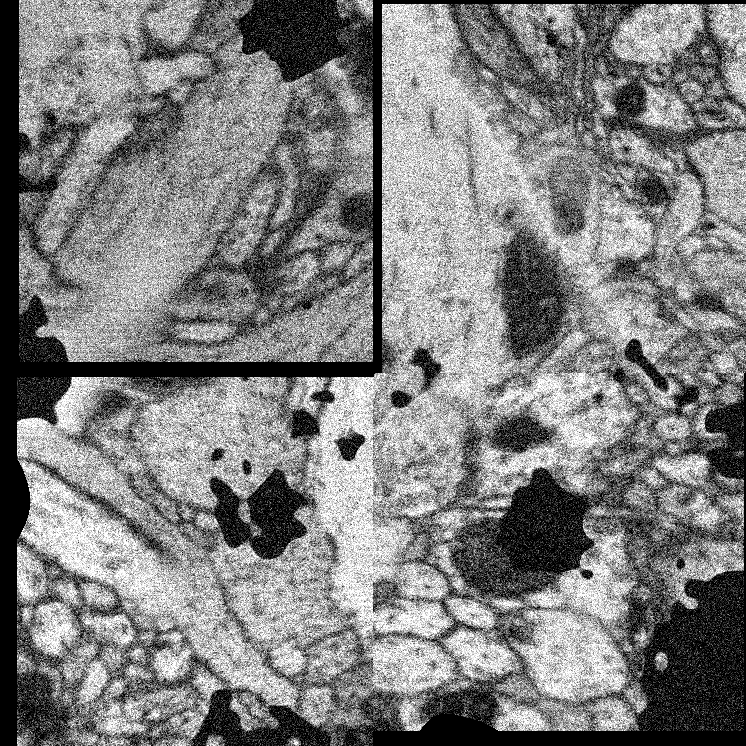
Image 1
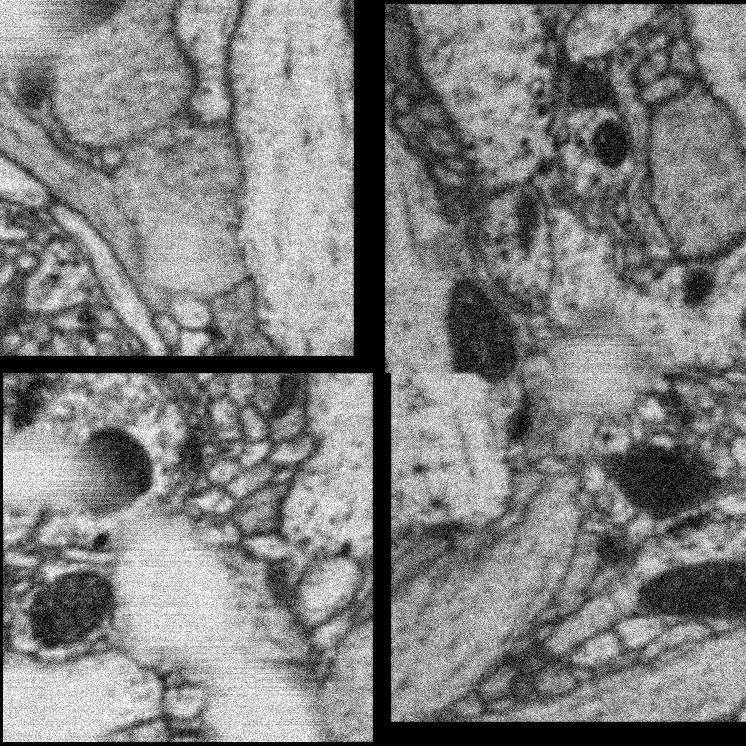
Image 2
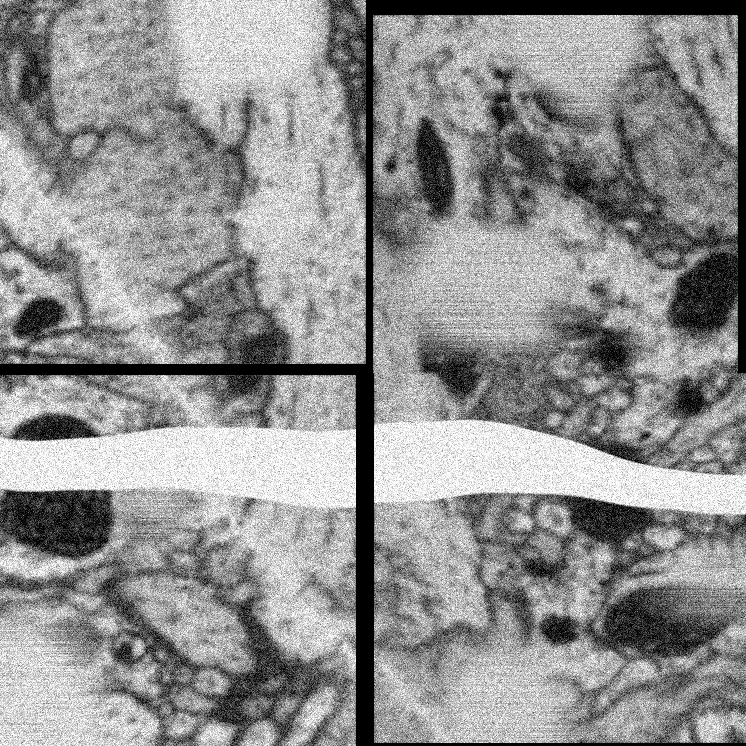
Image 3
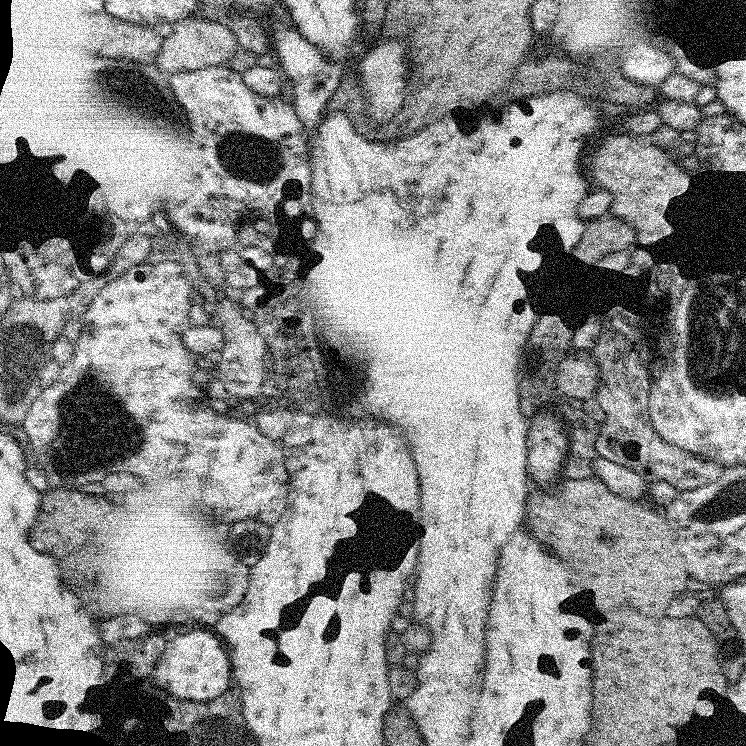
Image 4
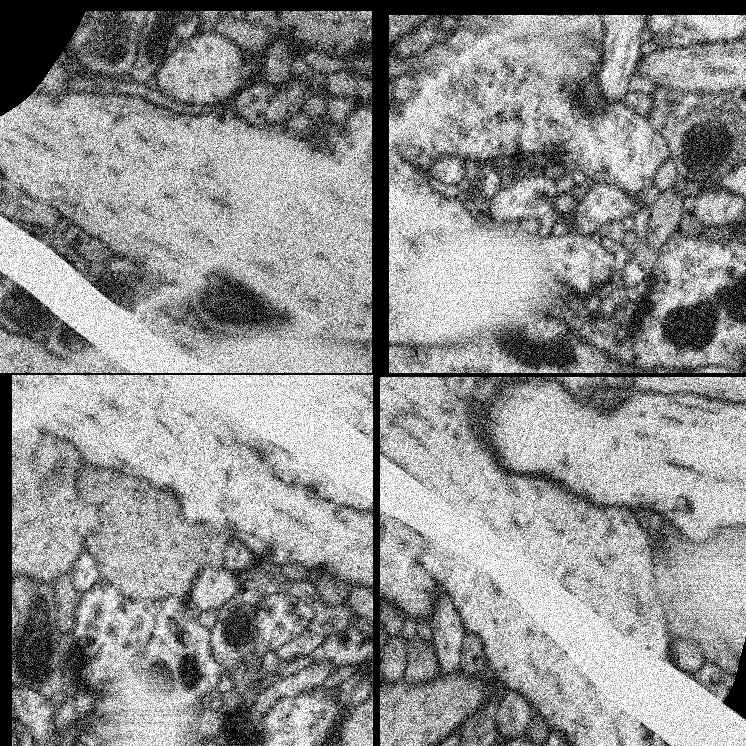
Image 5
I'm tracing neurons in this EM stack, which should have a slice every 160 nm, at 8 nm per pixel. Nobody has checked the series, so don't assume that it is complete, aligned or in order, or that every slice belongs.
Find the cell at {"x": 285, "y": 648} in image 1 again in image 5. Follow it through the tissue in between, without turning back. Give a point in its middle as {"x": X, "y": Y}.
{"x": 216, "y": 585}

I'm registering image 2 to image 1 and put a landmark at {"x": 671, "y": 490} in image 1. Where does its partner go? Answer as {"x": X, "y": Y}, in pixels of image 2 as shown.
{"x": 225, "y": 526}

